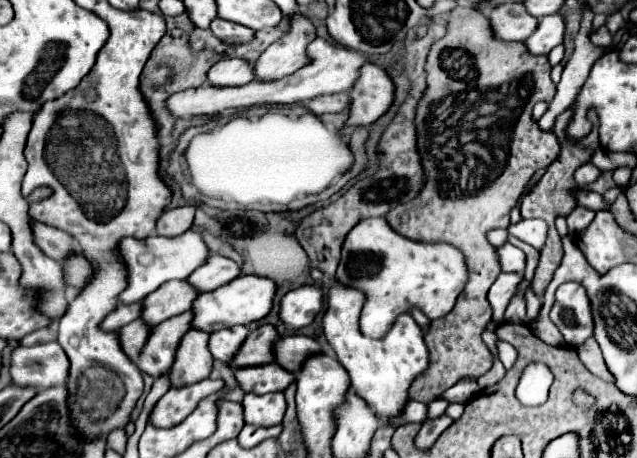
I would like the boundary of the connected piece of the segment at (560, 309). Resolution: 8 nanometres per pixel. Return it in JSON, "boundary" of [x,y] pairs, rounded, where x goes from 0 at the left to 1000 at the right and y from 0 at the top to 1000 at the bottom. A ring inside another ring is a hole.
{"boundary":[[[906,618],[878,622],[862,697],[874,710],[890,753],[909,758],[925,740],[931,731],[931,697],[918,631]]]}

